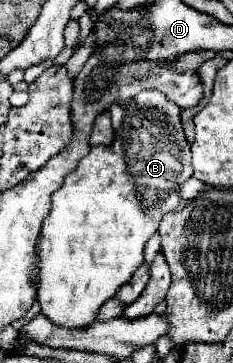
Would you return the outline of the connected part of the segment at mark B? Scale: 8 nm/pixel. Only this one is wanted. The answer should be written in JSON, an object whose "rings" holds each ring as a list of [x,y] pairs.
{"rings":[[[143,90],[131,104],[111,106],[115,140],[111,146],[93,146],[77,168],[65,178],[63,186],[51,196],[49,216],[43,220],[37,240],[37,272],[33,284],[41,314],[63,328],[87,328],[97,320],[99,308],[131,280],[143,264],[145,242],[157,232],[161,218],[181,204],[179,186],[193,174],[189,142],[183,134],[179,108],[167,104],[155,90]]]}

